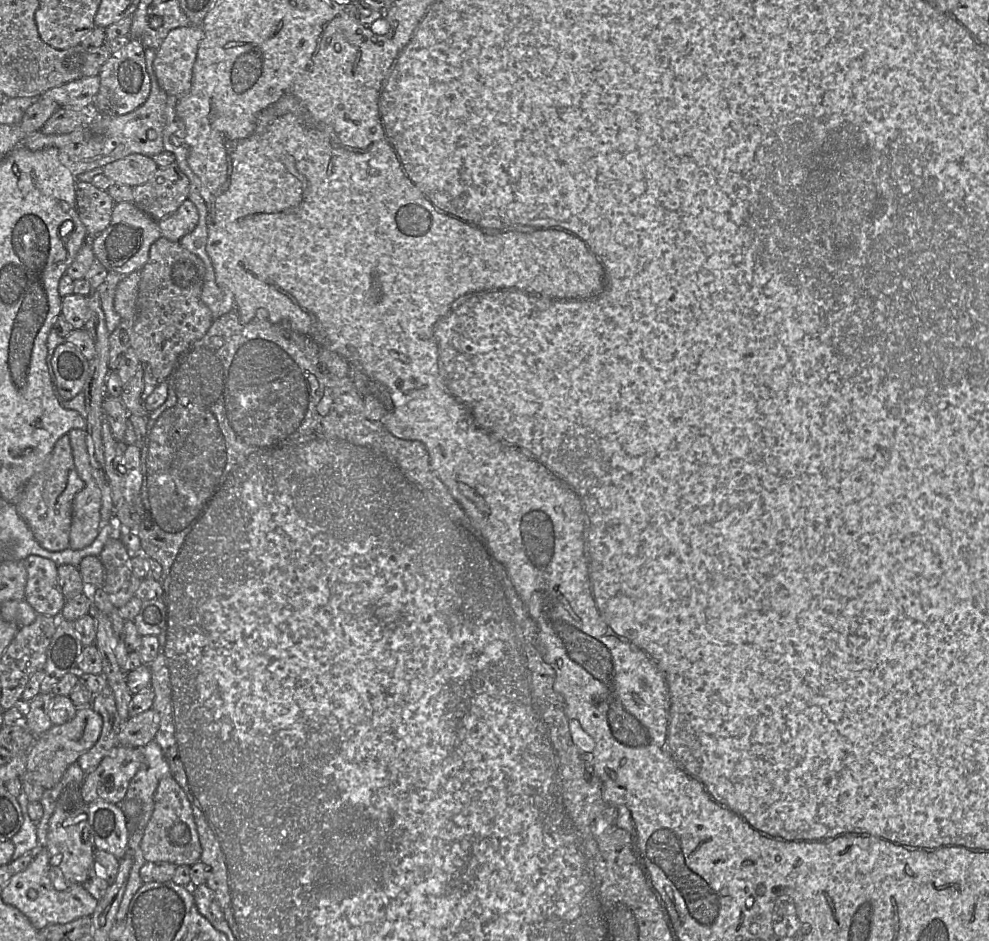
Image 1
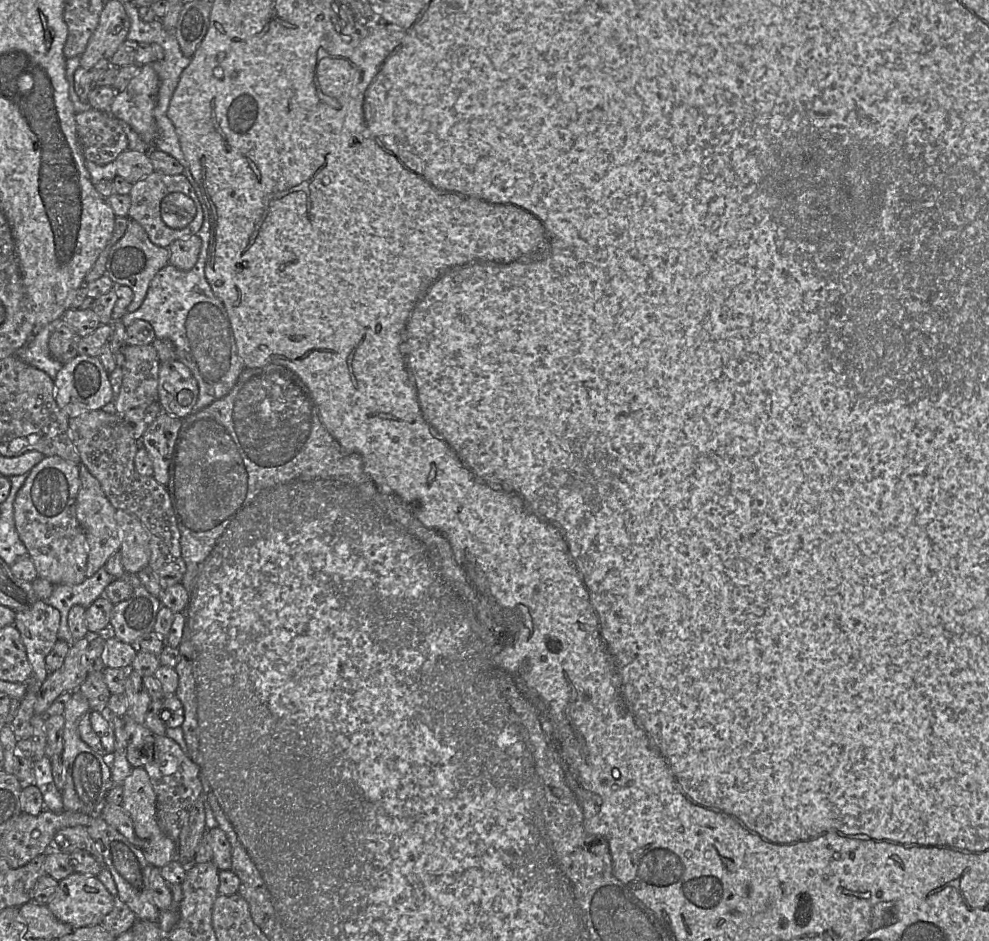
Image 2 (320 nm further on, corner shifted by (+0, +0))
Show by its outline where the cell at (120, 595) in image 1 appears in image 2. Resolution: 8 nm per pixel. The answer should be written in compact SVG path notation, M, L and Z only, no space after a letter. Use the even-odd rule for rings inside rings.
M125 574L120 579L124 579L131 584L133 593L127 600L113 606L108 633L122 642L135 645L138 640L154 631L157 614L162 604L158 597L151 595L145 589L136 574Z

